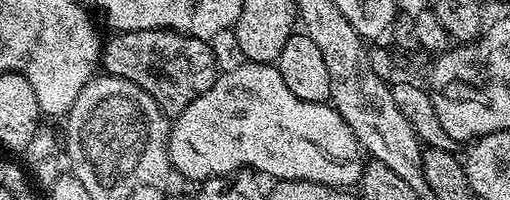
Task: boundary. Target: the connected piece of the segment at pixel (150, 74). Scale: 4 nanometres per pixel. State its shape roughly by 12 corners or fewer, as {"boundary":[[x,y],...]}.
{"boundary":[[123,31],[104,74],[139,85],[176,117],[217,79],[210,44]]}

